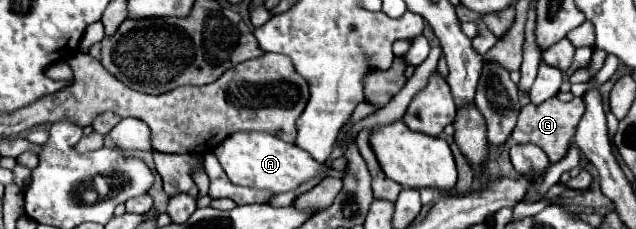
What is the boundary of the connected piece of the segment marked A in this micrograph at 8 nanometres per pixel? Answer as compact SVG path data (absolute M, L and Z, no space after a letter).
M257 131L233 133L223 143L219 143L213 153L219 157L219 163L229 175L233 185L265 189L271 193L295 191L301 183L311 181L313 177L319 177L319 175L339 177L337 171L325 167L323 163L315 163L315 159L301 147L293 143L285 143L269 133L257 133Z

